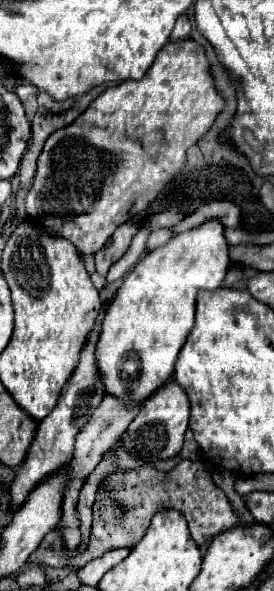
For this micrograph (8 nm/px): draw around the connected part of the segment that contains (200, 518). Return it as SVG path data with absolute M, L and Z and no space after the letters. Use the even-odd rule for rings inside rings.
M183 460L171 472L155 470L153 466L139 466L135 470L113 472L109 474L101 488L97 490L97 500L93 504L93 526L91 538L85 550L77 550L77 554L69 556L67 566L83 568L89 560L101 556L103 552L119 546L133 546L141 540L147 530L151 516L161 508L173 508L185 514L189 522L191 536L195 544L201 546L215 538L219 532L229 530L239 524L239 516L233 510L227 494L215 486L209 470L199 460Z

